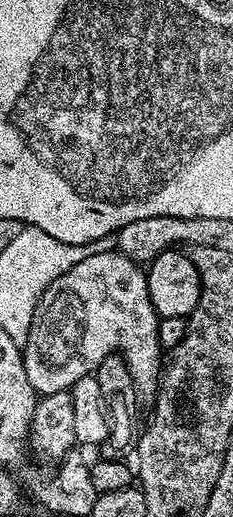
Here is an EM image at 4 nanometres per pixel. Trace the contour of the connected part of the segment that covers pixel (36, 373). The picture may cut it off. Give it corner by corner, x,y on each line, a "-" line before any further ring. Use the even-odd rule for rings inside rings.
98,249
97,254
93,252
86,253
83,260
79,260
79,264
75,264
75,268
71,268
63,276
59,276
50,286
43,292
43,296
39,300
39,304
35,308
35,316
31,316
31,326
27,332
27,340
21,346
21,355
23,356
23,368
27,368
27,380
31,380
31,388
37,390
38,395
54,394
60,390
69,390
79,381
80,378
88,378
96,371
99,364
103,364
103,360
109,354
120,353
125,359
125,363
129,366
131,372
131,380
135,380
135,388
138,395
142,399
149,400
157,393
157,383
161,381
161,368
163,365
163,347
159,340
159,324
161,319
158,318
155,308
151,304
151,296
147,292
147,280
145,279
146,271
142,269
133,259
125,254
118,252
116,249
103,250

